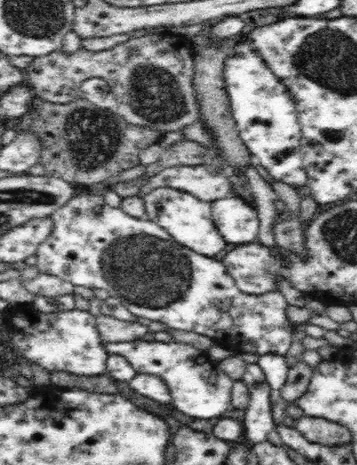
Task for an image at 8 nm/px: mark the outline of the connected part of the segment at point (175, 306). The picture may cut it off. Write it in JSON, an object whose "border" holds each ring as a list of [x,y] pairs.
{"border":[[[78,193],[74,198],[68,200],[64,207],[60,207],[50,217],[54,223],[54,230],[38,245],[35,253],[37,257],[36,267],[40,274],[55,275],[64,281],[73,283],[80,290],[106,289],[110,296],[118,298],[124,304],[124,307],[132,313],[133,317],[145,317],[146,319],[150,319],[150,321],[160,321],[160,323],[164,323],[164,325],[172,327],[172,329],[194,331],[194,333],[206,335],[206,337],[214,337],[214,339],[234,339],[234,343],[242,343],[242,351],[246,351],[246,353],[259,356],[274,353],[276,355],[286,356],[288,349],[290,349],[290,345],[293,342],[292,331],[294,327],[286,315],[288,307],[287,299],[278,290],[260,295],[250,295],[240,291],[235,284],[235,279],[228,273],[226,266],[221,260],[216,260],[216,257],[202,257],[202,255],[194,253],[194,250],[179,244],[172,235],[156,223],[146,218],[131,217],[120,208],[112,208],[110,205],[106,205],[103,196]]]}

